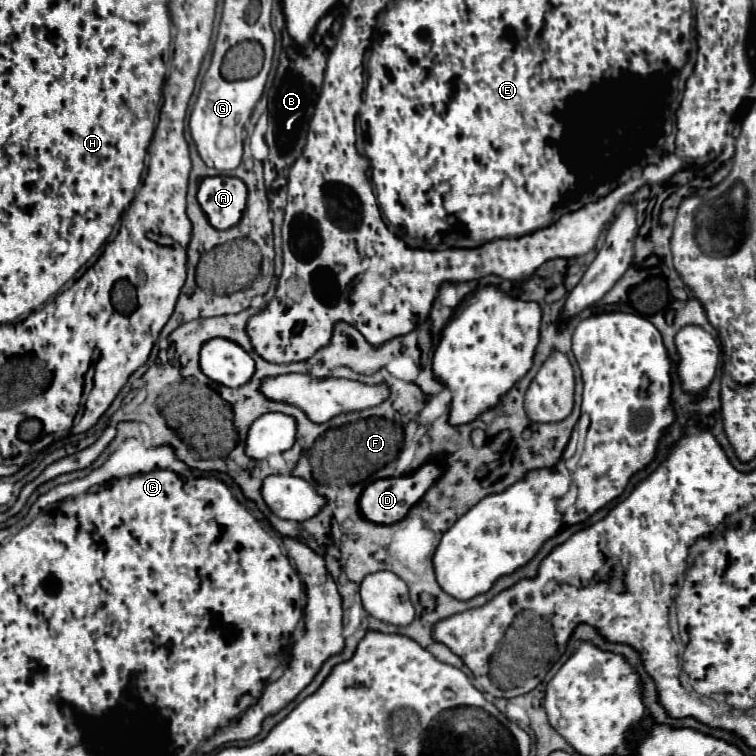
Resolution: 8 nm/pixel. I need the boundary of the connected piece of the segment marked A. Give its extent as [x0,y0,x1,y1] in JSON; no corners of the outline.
[198,176,246,230]

